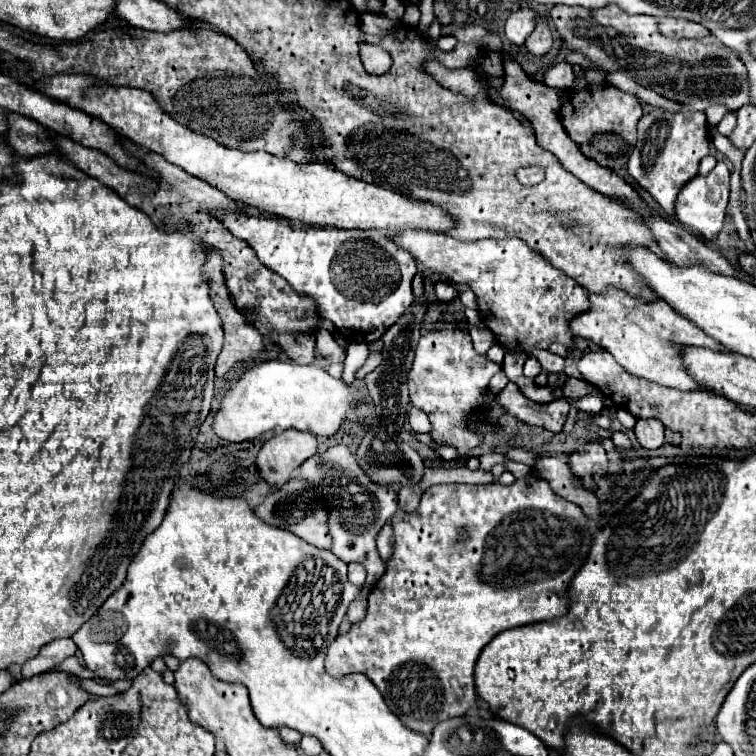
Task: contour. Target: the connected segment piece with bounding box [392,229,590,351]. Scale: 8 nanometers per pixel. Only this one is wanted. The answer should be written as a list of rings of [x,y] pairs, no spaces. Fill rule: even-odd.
[[[406,229],[398,235],[392,235],[392,241],[400,245],[400,249],[408,251],[412,259],[424,269],[430,269],[432,273],[442,275],[442,279],[450,281],[452,285],[460,285],[460,283],[468,285],[478,297],[480,319],[496,335],[496,339],[508,347],[508,351],[524,351],[526,347],[548,349],[548,345],[554,341],[570,347],[572,333],[570,333],[568,321],[590,307],[588,297],[584,295],[584,289],[572,277],[568,277],[566,273],[560,273],[560,269],[554,269],[544,257],[540,257],[522,239],[516,239],[516,237],[458,241],[434,231]]]

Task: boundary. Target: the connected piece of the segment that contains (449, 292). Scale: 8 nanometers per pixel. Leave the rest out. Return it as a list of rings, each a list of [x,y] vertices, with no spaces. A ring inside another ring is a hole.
[[[436,283],[434,291],[436,291],[438,303],[450,303],[450,301],[454,301],[458,297],[458,291],[448,283]]]

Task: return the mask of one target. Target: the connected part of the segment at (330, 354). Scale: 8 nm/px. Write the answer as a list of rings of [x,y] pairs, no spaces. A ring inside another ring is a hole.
[[[324,329],[316,333],[315,351],[318,355],[330,359],[332,363],[334,363],[334,361],[344,361],[344,355],[346,355],[346,351],[340,349],[340,347],[336,345],[333,336]]]

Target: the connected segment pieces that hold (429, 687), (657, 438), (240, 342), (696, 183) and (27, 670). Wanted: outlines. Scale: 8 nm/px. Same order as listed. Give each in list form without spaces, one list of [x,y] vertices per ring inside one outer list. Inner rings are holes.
[[[530,473],[518,481],[514,481],[512,485],[504,487],[500,483],[488,483],[488,485],[434,485],[430,489],[426,489],[422,493],[420,505],[414,511],[396,511],[394,517],[390,519],[392,529],[394,529],[394,555],[386,565],[386,573],[374,583],[372,593],[368,597],[368,613],[366,617],[358,623],[352,625],[348,629],[348,633],[338,635],[330,647],[328,647],[328,655],[326,655],[326,671],[332,677],[344,677],[350,673],[362,673],[366,675],[376,687],[378,691],[384,695],[384,701],[388,703],[388,707],[396,713],[396,717],[410,729],[430,735],[432,729],[446,719],[452,717],[462,717],[466,715],[472,707],[478,705],[478,693],[476,693],[476,685],[474,685],[474,665],[478,661],[480,651],[484,649],[484,645],[488,645],[498,633],[512,629],[512,627],[522,627],[522,625],[532,625],[532,623],[540,623],[546,619],[554,619],[560,617],[568,611],[568,601],[566,601],[566,589],[568,583],[572,579],[572,575],[576,573],[576,569],[580,569],[580,565],[584,563],[590,543],[592,543],[592,527],[588,529],[588,519],[582,513],[582,509],[566,499],[562,499],[560,495],[556,495],[550,485]],[[460,525],[468,527],[468,537],[464,541],[456,539],[456,533],[460,529]]]
[[[638,419],[634,433],[638,443],[646,449],[656,449],[664,443],[664,425],[658,419]]]
[[[214,251],[210,253],[210,259],[206,263],[206,277],[210,281],[210,295],[212,295],[212,301],[214,301],[214,307],[218,309],[220,317],[222,317],[222,327],[224,327],[224,347],[222,347],[222,353],[218,355],[218,361],[216,361],[216,377],[224,377],[236,363],[242,363],[242,361],[248,361],[248,359],[254,359],[258,357],[262,351],[264,351],[264,339],[260,333],[256,333],[254,327],[250,327],[246,323],[244,317],[240,317],[240,313],[234,309],[234,303],[232,303],[232,297],[228,293],[228,287],[226,287],[226,281],[224,281],[224,271],[222,271],[222,257],[220,257],[220,251]]]
[[[720,161],[710,171],[710,175],[706,175],[706,177],[698,175],[692,181],[688,181],[688,185],[684,185],[684,189],[680,191],[680,195],[676,199],[676,219],[686,229],[694,231],[694,235],[698,235],[702,241],[712,243],[724,225],[728,195],[730,195],[730,169],[726,167],[726,163]]]
[[[56,639],[48,645],[44,645],[36,657],[28,659],[22,665],[22,677],[26,679],[26,677],[40,675],[44,671],[50,671],[52,667],[56,667],[58,663],[62,663],[66,657],[70,657],[74,653],[76,653],[76,645],[72,639]]]

